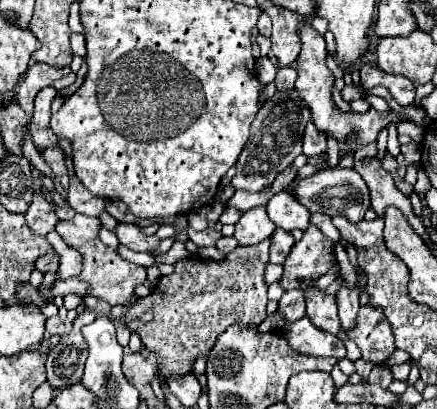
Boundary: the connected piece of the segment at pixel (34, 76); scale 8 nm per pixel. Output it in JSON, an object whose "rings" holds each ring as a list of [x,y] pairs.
{"rings":[[[34,63],[28,71],[26,78],[20,83],[17,89],[17,99],[20,107],[26,111],[26,115],[30,117],[34,109],[34,97],[42,87],[48,87],[54,79],[64,77],[70,71],[70,67],[64,69],[54,69],[48,67],[44,63]]]}

